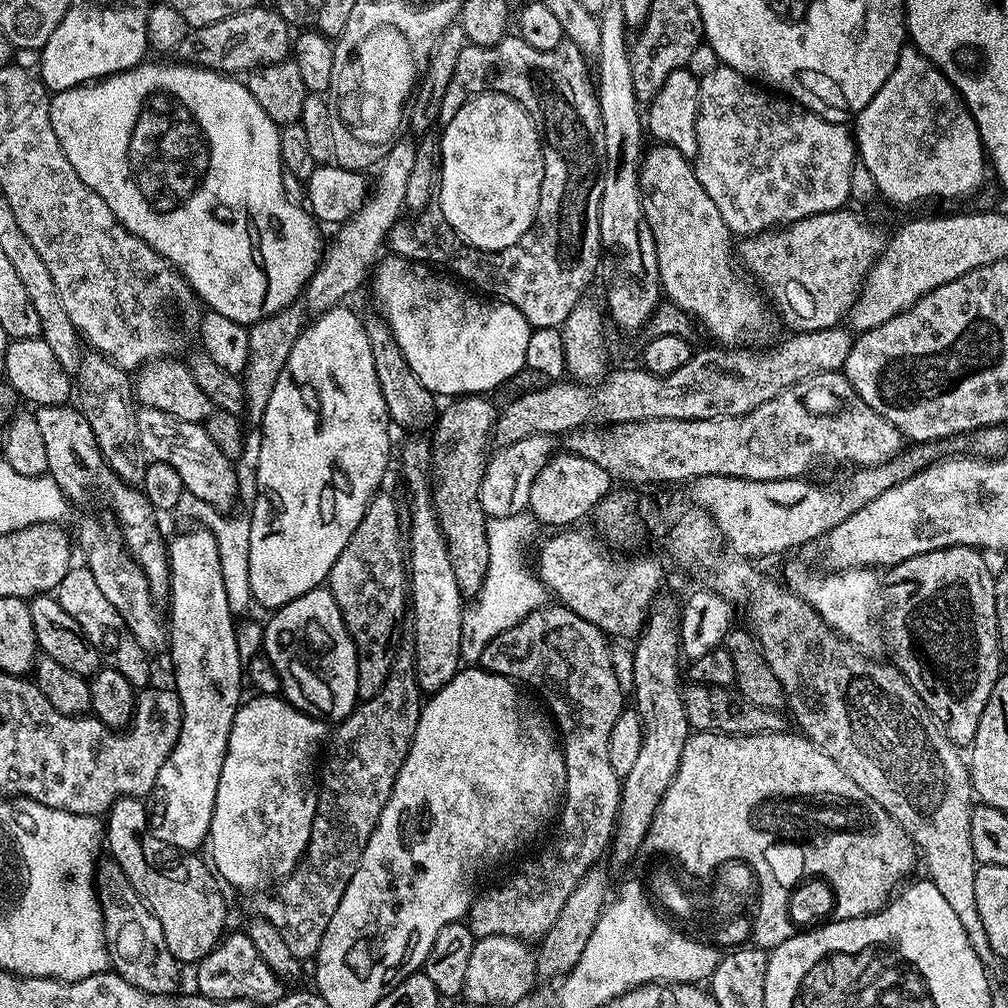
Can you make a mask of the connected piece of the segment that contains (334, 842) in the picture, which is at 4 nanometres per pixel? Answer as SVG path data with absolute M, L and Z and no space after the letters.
M401 647L382 691L374 694L374 698L357 703L348 717L335 725L336 741L332 744L328 761L322 764L322 787L316 801L316 817L312 823L308 851L291 876L275 889L276 897L266 901L262 909L264 919L276 927L286 946L290 946L290 954L294 954L301 962L307 961L307 956L308 959L315 957L322 942L322 934L326 934L326 926L330 926L330 918L334 918L334 910L338 910L338 902L342 902L342 894L346 894L346 886L350 878L354 878L354 870L358 870L366 842L378 826L378 818L390 798L398 770L402 770L402 762L412 744L422 707L422 693L420 683L416 680L413 656L411 647Z

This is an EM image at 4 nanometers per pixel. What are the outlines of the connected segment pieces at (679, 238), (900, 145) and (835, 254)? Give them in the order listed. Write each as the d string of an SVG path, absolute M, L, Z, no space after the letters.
M667 146L649 147L640 165L640 197L646 222L650 222L650 234L654 234L660 287L663 295L672 299L673 306L693 316L720 344L736 344L766 327L769 305L757 281L738 263L737 249L736 252L732 249L734 233L726 226L722 214L718 214L718 206L714 206L710 194L702 190L702 182L698 182L689 157Z
M911 46L901 48L900 57L895 62L894 70L890 74L890 78L886 78L882 90L878 90L878 94L874 94L874 98L870 98L868 105L860 111L859 116L855 117L854 144L858 149L858 160L864 163L866 168L870 170L870 174L873 175L879 195L883 198L885 196L892 204L920 204L923 200L960 200L963 196L974 195L984 180L984 172L986 176L986 153L984 144L980 141L976 123L968 112L964 101L961 100L951 82L915 48Z
M845 206L836 209L835 212L820 212L817 216L800 220L783 230L763 232L743 241L743 263L762 285L770 300L772 295L771 303L780 307L785 322L796 332L813 332L837 327L843 321L840 319L843 316L845 319L851 313L864 289L864 284L868 281L872 267L879 262L881 254L884 253L886 232L884 236L878 225L871 224L866 217L859 216L850 209L851 207Z

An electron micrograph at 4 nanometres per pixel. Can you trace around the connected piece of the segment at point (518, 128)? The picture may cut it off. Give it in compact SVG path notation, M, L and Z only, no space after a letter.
M500 92L479 93L469 97L454 114L450 123L442 128L440 137L440 173L438 183L438 201L444 212L445 219L449 222L452 229L469 246L485 252L497 252L499 249L505 249L506 246L512 246L531 231L535 225L538 202L541 196L541 184L545 176L545 160L543 140L540 138L539 128L536 127L535 120L516 100L508 95L502 95Z

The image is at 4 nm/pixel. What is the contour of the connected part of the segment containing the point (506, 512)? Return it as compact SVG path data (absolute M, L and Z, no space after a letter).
M528 436L513 444L497 447L488 457L488 465L478 490L478 502L485 517L497 520L507 516L519 516L528 508L531 484L548 461L552 449L546 436Z

